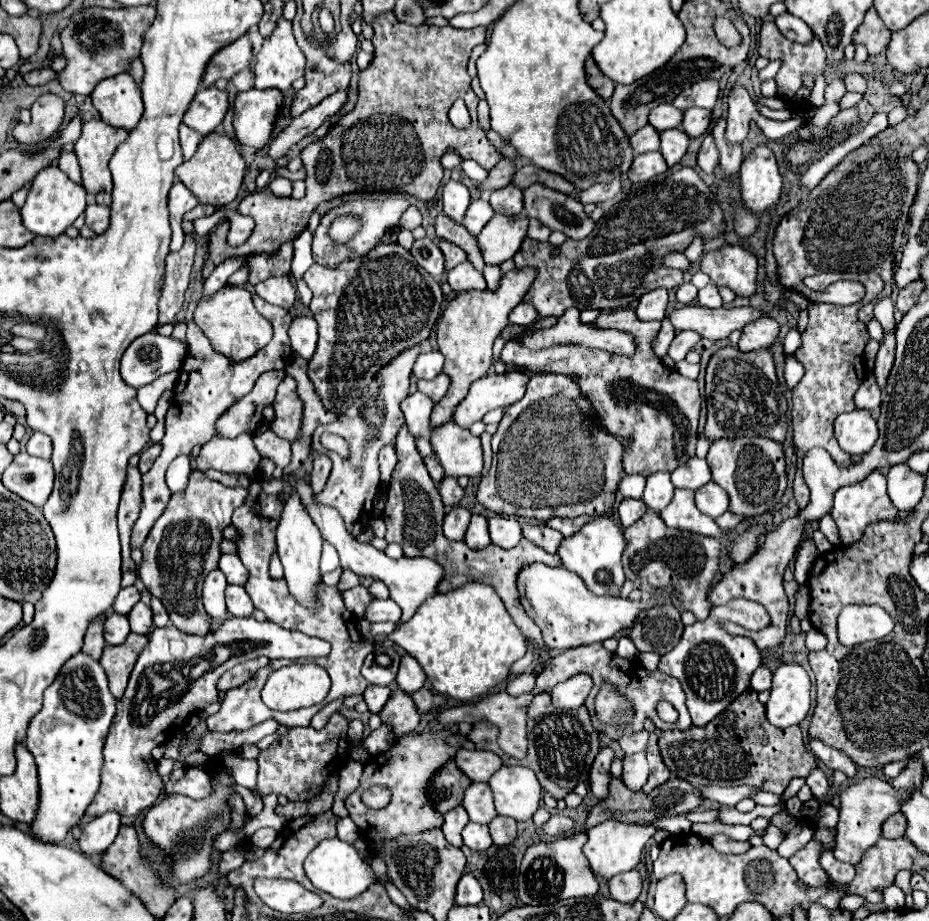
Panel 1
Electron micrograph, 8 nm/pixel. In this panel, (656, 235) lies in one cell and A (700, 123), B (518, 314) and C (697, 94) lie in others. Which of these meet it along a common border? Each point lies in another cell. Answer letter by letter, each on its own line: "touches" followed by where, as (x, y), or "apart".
A: apart
B: touches (532, 306)
C: apart

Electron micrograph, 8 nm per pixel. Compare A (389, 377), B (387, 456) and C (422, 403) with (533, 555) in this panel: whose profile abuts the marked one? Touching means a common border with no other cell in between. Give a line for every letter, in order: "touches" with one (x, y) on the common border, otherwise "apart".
A: touches (398, 432)
B: touches (396, 462)
C: touches (410, 432)

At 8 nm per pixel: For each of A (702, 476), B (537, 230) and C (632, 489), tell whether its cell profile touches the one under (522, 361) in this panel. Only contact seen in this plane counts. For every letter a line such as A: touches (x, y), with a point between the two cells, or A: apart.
A: touches (682, 463)
B: apart
C: touches (635, 474)

